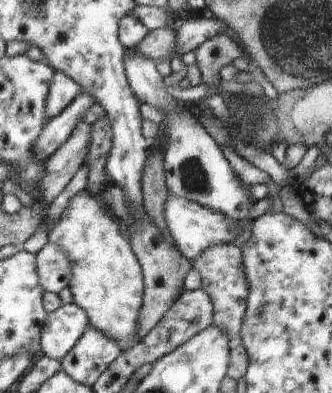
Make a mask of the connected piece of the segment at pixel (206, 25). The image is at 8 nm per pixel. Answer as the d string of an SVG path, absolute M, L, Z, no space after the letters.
M212 16L191 17L176 25L176 49L173 57L183 55L188 51L195 51L204 41L214 35L227 32L227 25L222 19Z

